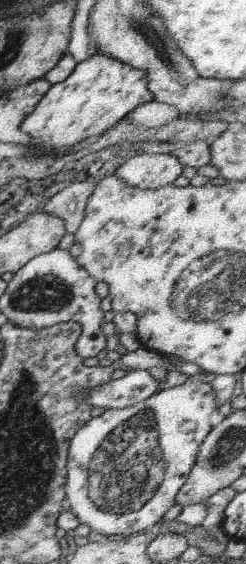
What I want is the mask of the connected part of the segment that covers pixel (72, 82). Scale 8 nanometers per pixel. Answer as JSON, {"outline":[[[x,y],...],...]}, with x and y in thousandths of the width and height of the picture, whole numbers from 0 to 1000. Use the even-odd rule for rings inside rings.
{"outline":[[[390,94],[321,110],[260,145],[207,152],[179,165],[179,174],[98,207],[85,230],[130,248],[163,248],[134,270],[244,270],[252,262],[301,262],[358,245],[407,243],[549,191],[626,177],[602,160],[585,124],[537,121],[455,99]]]}

